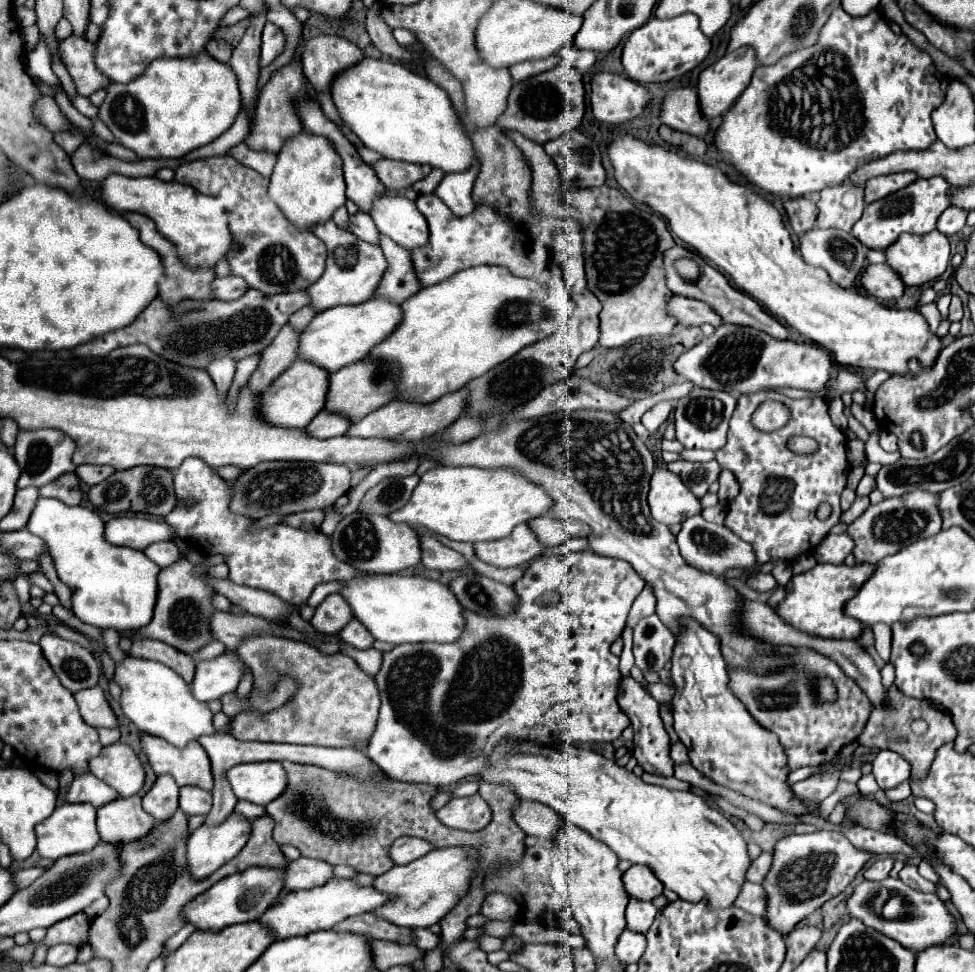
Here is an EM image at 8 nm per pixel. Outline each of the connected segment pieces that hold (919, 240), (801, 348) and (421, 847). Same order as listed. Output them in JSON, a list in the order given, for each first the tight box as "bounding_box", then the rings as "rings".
[{"bounding_box":[885,230,951,286],"rings":[[[933,230],[925,236],[903,234],[897,240],[897,244],[893,244],[889,250],[885,250],[885,254],[887,254],[887,264],[903,278],[903,282],[907,286],[921,286],[935,278],[941,278],[941,274],[949,266],[951,248],[949,248],[949,238],[945,234],[941,234],[939,230]]]},{"bounding_box":[673,324,831,394],"rings":[[[723,324],[713,332],[713,336],[701,340],[689,352],[681,354],[673,368],[695,386],[709,390],[755,394],[769,388],[801,388],[819,392],[829,380],[831,358],[819,346],[775,340],[773,336],[755,328]]]},{"bounding_box":[391,838,433,864],"rings":[[[399,838],[391,846],[391,858],[395,864],[409,864],[427,852],[433,850],[433,844],[421,838]]]}]

